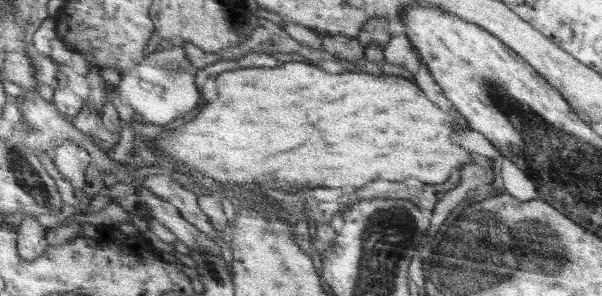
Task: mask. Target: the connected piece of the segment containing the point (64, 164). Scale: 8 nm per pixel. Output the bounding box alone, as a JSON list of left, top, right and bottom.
[53,141,93,189]

